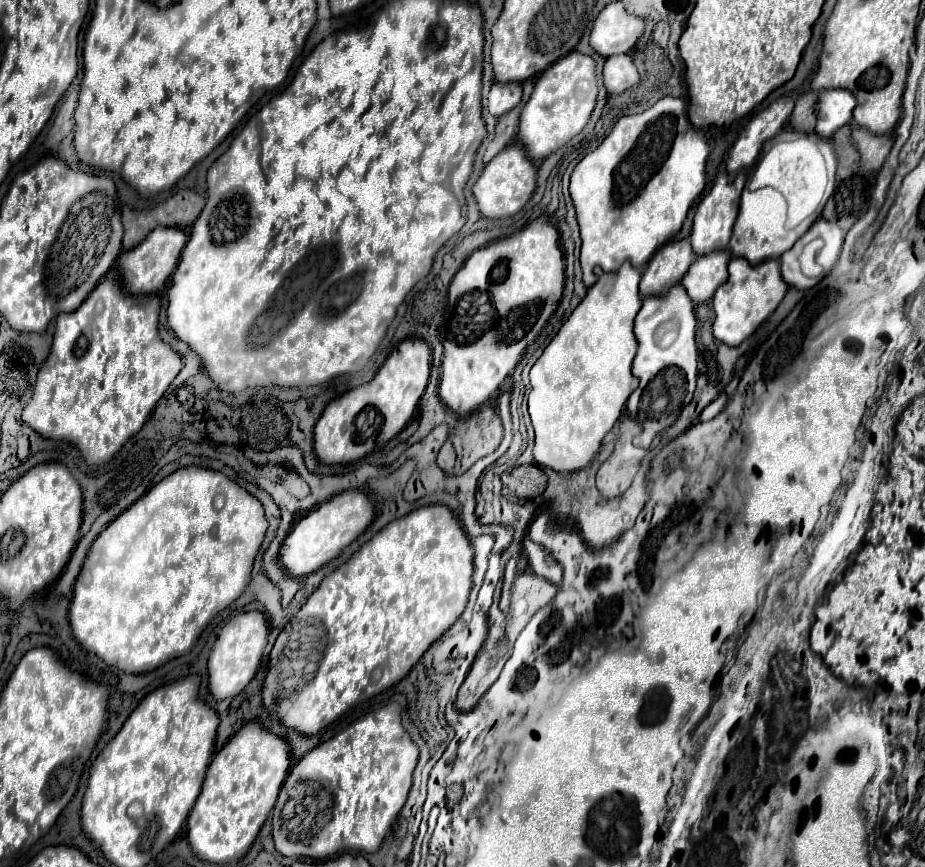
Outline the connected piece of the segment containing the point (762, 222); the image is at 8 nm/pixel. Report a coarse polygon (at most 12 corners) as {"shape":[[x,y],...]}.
{"shape":[[744,189],[730,241],[752,265],[780,257],[820,215],[786,229],[778,191]]}

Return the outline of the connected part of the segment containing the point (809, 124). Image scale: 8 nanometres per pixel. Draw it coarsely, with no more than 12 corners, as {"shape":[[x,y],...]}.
{"shape":[[814,91],[800,95],[792,129],[814,133],[818,119]]}

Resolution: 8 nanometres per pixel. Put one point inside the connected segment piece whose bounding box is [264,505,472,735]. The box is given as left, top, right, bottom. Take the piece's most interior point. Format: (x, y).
(369, 622)

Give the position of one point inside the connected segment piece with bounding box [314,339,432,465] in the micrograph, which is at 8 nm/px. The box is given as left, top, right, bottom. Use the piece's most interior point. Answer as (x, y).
(366, 418)

